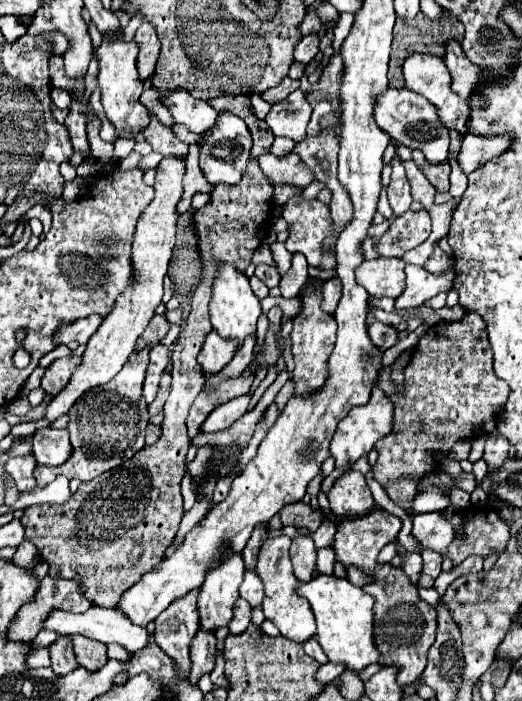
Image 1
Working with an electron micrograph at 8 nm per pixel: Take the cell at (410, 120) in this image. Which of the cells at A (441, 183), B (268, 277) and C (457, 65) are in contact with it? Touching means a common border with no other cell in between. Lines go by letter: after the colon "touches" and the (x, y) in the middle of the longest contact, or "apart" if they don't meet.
A: touches (426, 157)
B: apart
C: apart

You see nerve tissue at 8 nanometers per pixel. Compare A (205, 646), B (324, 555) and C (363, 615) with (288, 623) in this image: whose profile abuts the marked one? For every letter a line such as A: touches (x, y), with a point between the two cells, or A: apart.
A: apart
B: apart
C: touches (310, 608)

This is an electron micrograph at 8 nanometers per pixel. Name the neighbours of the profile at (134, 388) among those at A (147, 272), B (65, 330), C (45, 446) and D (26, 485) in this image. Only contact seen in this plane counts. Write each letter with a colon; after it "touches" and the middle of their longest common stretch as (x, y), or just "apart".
A: touches (102, 385)
B: apart
C: touches (67, 458)
D: touches (34, 477)

